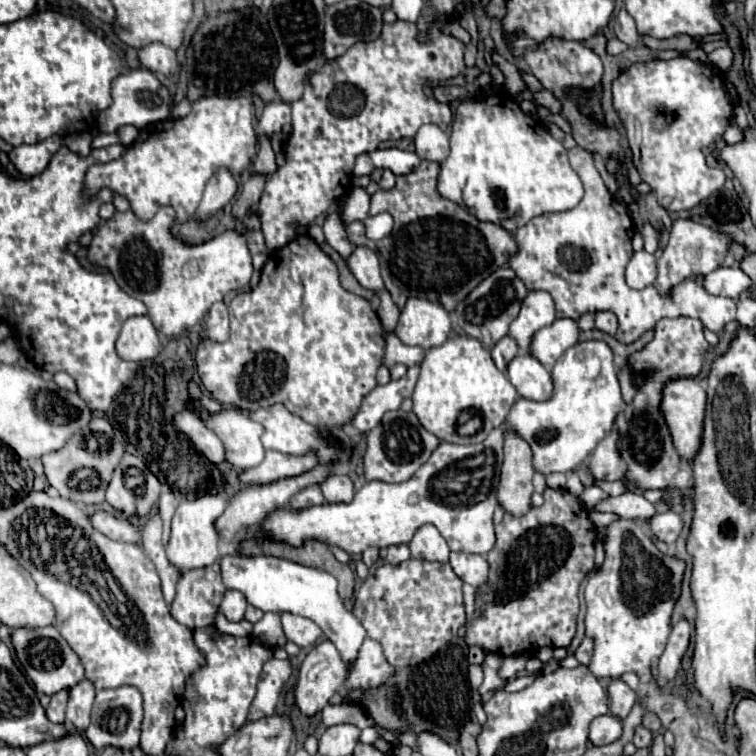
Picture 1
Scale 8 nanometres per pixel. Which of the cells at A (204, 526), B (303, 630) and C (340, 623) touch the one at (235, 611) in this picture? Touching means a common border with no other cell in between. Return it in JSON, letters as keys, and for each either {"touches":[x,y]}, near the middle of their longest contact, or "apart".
{"A":"apart","B":"apart","C":{"touches":[241,592]}}

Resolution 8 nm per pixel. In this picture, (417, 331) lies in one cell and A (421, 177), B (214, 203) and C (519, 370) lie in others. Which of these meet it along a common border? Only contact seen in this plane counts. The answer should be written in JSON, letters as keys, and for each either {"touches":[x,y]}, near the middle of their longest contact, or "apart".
{"A":{"touches":[429,300]},"B":"apart","C":"apart"}

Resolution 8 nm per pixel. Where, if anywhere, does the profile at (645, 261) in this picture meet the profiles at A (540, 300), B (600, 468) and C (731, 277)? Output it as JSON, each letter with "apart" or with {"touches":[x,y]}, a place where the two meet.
{"A":"apart","B":"apart","C":"apart"}

